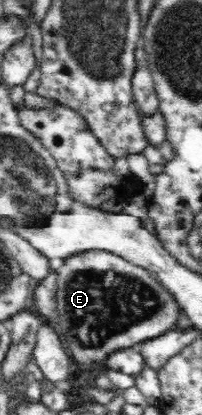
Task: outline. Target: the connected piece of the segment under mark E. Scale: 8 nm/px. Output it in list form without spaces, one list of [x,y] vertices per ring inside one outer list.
[[[91,250],[68,257],[57,270],[56,283],[59,321],[55,330],[69,347],[75,372],[99,371],[111,353],[167,333],[173,329],[179,316],[183,315],[172,293],[161,282],[155,281],[148,269],[111,252]]]

